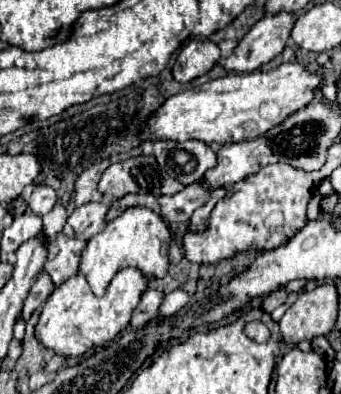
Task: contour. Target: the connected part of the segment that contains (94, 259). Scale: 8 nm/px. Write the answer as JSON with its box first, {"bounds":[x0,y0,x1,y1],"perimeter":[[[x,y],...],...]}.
{"bounds":[80,206,170,296],"perimeter":[[[134,206],[124,210],[118,218],[106,224],[106,228],[92,236],[80,256],[80,272],[86,276],[92,292],[102,296],[114,274],[126,266],[136,266],[144,272],[144,276],[162,278],[168,270],[168,246],[170,246],[170,232],[164,224],[162,216],[154,214],[148,208]]]}

